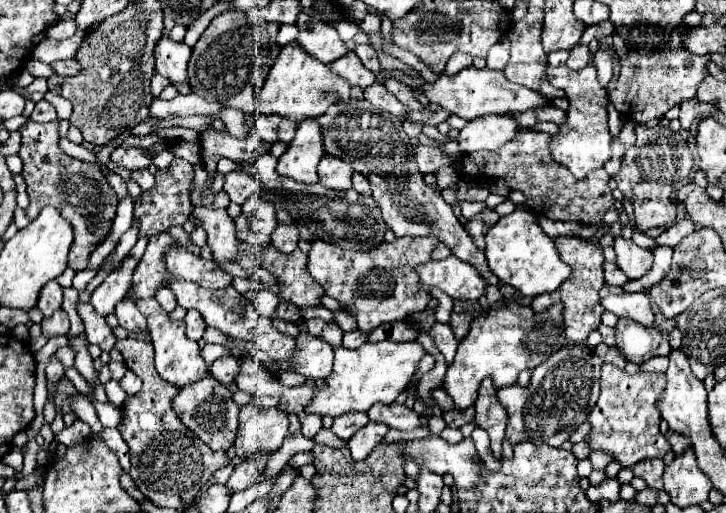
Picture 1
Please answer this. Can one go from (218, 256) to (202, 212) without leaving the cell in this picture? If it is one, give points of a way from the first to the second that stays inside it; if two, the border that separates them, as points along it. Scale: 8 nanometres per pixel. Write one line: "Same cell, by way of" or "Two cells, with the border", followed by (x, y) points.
Same cell, by way of (219, 254)

